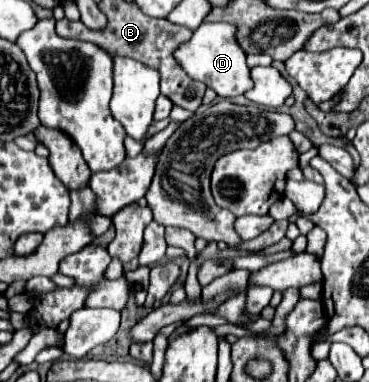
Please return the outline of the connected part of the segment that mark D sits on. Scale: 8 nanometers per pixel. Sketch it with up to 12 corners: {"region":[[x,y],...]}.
{"region":[[202,23],[174,57],[224,99],[252,87],[230,23]]}

